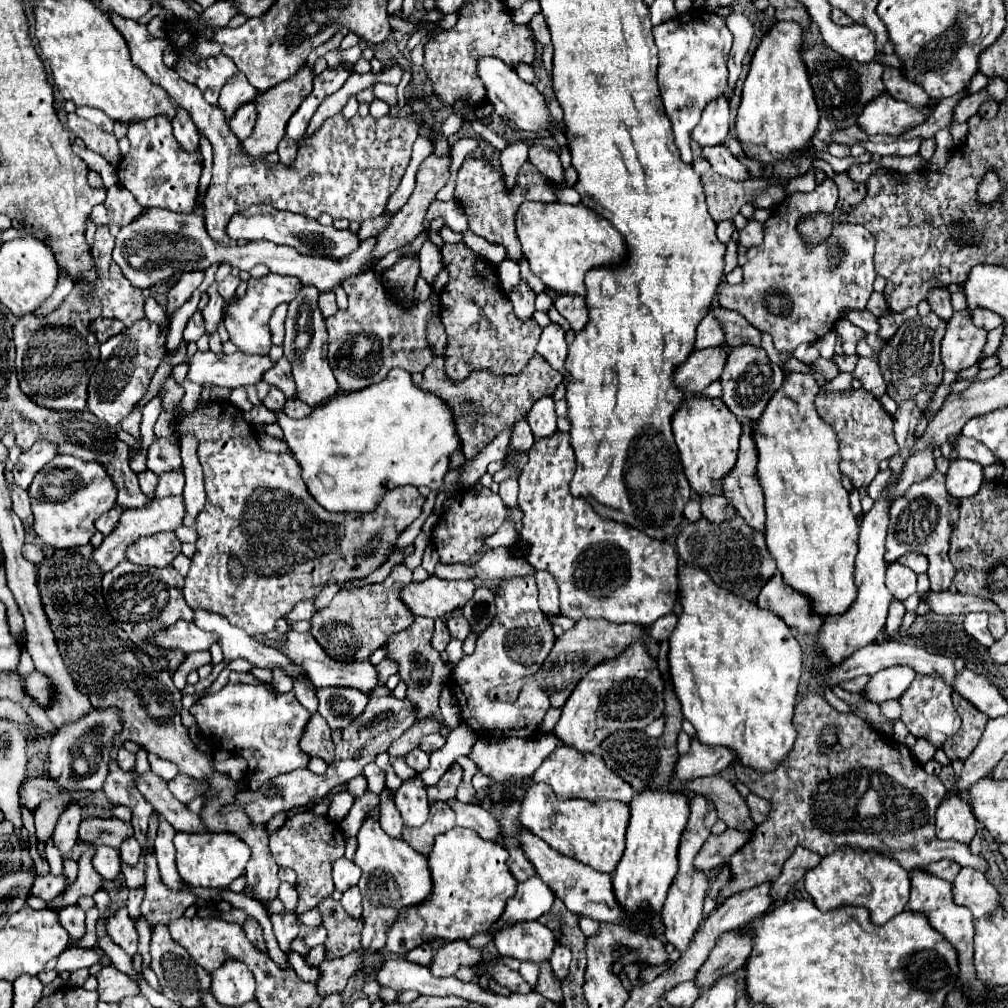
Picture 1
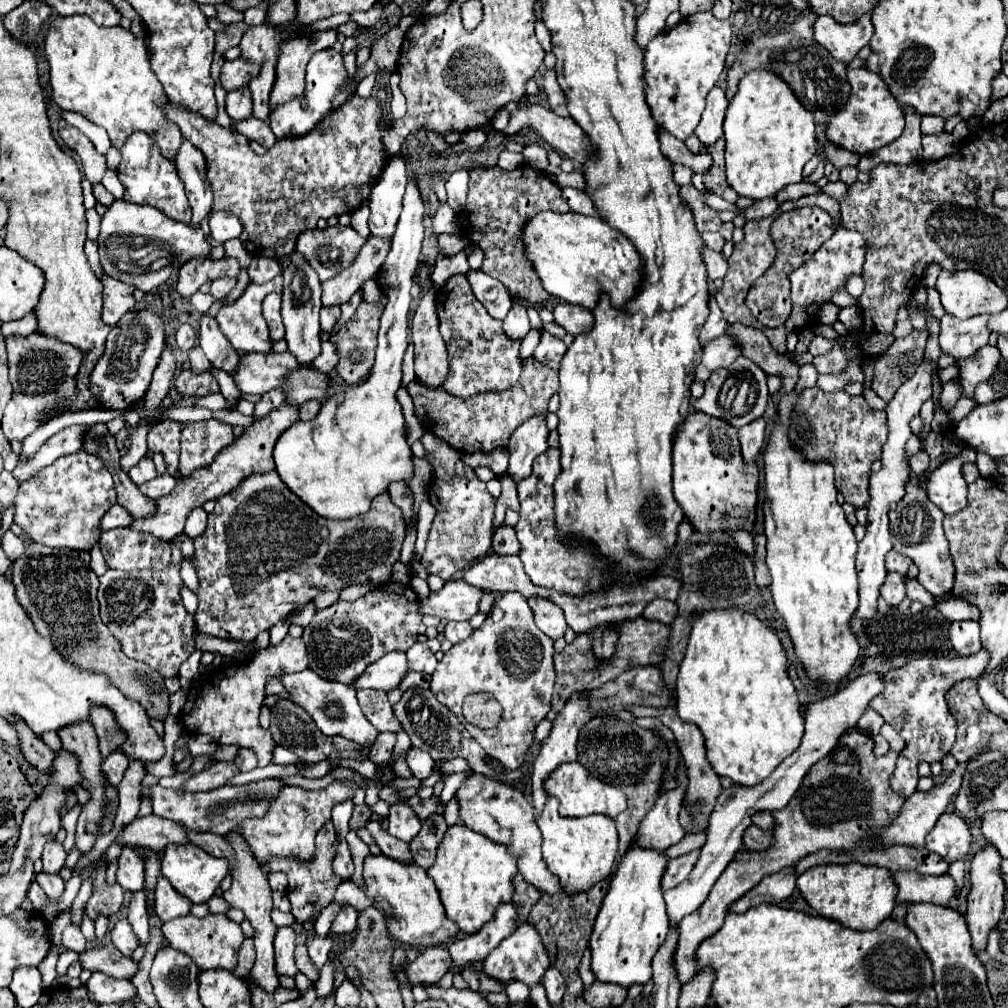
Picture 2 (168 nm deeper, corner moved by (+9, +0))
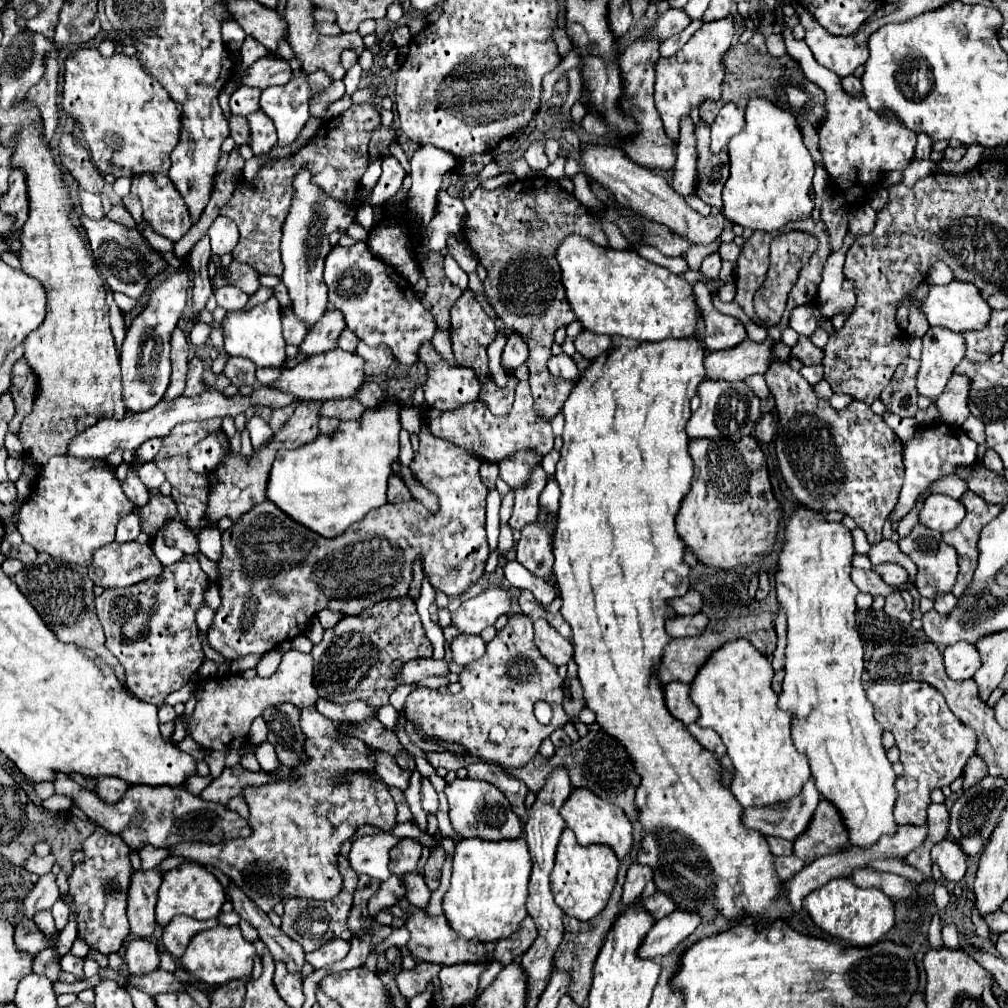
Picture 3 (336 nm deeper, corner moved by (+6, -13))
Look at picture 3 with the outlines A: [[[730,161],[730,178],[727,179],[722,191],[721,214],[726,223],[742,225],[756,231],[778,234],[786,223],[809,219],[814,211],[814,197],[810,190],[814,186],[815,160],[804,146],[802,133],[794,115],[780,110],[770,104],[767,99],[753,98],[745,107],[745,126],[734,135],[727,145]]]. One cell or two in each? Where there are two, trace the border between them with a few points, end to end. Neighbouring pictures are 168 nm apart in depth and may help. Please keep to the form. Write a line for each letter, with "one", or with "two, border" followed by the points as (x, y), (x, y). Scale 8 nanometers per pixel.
A: one

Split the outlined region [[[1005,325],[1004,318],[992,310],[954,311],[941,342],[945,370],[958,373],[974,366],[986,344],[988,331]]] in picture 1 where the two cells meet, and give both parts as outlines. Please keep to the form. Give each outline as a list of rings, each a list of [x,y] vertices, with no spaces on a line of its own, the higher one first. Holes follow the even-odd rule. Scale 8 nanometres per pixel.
[[[976,308],[976,310],[971,311],[971,321],[974,325],[987,331],[1006,325],[1006,321],[998,313],[983,308]]]
[[[954,311],[941,342],[941,360],[945,370],[958,373],[976,364],[986,344],[988,331],[974,325],[971,311]]]

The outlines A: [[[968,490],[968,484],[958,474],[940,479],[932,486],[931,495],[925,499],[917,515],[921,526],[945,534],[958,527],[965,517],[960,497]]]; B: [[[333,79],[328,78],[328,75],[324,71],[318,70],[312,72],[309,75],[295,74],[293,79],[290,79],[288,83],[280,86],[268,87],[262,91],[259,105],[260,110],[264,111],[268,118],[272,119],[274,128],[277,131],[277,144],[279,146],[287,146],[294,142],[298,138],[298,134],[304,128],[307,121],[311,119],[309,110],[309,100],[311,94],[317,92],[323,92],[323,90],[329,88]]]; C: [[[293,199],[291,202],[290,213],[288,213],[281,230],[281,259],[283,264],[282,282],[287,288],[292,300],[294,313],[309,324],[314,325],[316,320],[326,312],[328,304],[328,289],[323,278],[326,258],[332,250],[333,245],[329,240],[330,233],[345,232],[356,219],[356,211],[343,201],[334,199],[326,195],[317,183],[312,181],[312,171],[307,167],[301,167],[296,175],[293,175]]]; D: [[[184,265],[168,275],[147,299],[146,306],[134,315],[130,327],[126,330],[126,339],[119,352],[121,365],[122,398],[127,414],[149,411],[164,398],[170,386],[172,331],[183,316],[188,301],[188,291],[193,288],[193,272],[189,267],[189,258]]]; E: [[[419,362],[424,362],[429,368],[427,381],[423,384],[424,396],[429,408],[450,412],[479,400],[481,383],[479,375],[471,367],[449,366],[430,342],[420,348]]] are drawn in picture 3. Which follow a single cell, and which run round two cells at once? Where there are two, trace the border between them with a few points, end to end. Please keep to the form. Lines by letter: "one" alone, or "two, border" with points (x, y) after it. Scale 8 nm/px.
A: two, border (932, 491), (940, 491), (959, 500)
B: one
C: one
D: one
E: one

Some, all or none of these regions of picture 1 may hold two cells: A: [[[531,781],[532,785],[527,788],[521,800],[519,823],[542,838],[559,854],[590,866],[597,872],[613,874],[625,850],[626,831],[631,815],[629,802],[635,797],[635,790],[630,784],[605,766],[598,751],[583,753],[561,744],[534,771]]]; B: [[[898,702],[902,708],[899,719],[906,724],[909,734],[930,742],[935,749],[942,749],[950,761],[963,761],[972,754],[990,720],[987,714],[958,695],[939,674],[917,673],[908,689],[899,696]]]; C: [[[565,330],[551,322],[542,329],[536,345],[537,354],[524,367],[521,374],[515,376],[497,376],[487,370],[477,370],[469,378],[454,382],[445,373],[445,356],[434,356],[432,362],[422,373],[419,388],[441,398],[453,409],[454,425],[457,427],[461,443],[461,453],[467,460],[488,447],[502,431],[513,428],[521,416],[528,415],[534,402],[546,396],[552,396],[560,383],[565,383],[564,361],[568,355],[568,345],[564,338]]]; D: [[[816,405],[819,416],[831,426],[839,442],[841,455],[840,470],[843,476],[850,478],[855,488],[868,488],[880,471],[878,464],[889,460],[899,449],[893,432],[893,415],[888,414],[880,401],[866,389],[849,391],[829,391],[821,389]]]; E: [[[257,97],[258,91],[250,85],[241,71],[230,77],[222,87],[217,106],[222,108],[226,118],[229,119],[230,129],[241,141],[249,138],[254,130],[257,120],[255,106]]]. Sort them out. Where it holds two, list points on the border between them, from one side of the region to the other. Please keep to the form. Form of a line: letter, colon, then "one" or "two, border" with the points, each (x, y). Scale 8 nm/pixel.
A: two, border (532, 783), (546, 783), (563, 800), (609, 799), (628, 805)
B: two, border (955, 691), (951, 695), (951, 699), (960, 717), (960, 725), (957, 731), (941, 748)
C: two, border (537, 353), (555, 370), (564, 374)
D: one
E: two, border (254, 100), (243, 103), (229, 119)

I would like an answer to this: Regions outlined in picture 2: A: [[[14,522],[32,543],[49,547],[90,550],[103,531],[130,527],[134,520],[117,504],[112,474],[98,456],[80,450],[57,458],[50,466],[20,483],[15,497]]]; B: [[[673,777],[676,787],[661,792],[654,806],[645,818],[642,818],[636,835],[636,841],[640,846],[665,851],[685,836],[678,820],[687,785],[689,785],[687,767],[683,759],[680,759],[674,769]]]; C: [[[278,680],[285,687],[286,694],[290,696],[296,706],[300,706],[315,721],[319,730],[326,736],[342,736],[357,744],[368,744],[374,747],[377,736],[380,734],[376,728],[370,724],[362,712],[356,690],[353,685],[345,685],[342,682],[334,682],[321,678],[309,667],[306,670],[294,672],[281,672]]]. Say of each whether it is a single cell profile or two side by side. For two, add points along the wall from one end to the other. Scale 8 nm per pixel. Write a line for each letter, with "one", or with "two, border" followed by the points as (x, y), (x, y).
A: two, border (116, 503), (100, 517), (99, 528), (101, 532)
B: one
C: one

